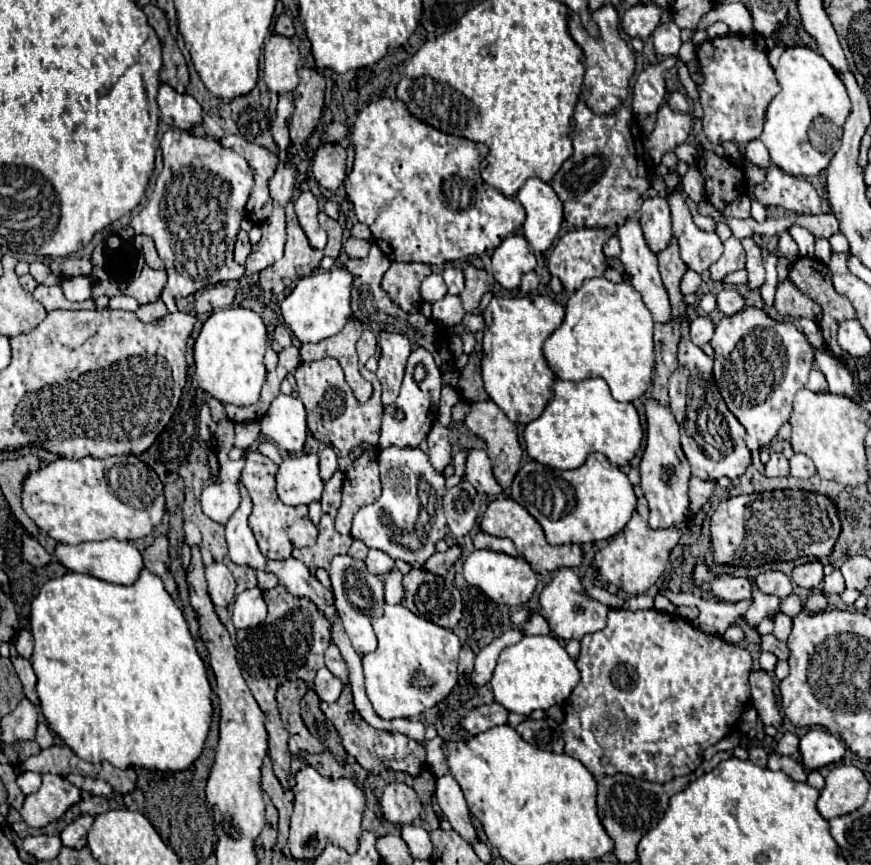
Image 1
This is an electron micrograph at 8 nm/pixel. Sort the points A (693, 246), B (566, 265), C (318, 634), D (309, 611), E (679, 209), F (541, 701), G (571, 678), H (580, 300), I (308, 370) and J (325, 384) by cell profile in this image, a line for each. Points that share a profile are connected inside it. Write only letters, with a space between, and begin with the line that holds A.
A E
B
C D
F G
H
I J

